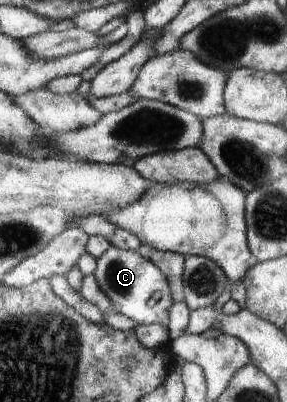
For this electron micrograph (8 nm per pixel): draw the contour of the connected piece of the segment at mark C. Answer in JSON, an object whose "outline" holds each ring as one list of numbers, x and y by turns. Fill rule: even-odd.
{"outline":[[113,244,97,261,94,275,100,289,110,297,112,303,120,314,139,324,161,324,169,328,170,311,175,305,175,300,167,276,150,260,135,250,124,250]]}

